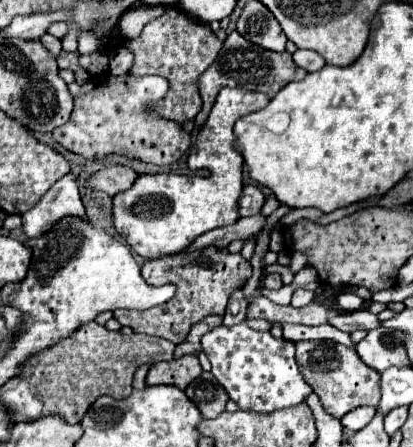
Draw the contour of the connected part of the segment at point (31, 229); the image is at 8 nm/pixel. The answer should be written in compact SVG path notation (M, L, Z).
M73 173L61 177L33 209L23 213L23 231L27 237L41 237L47 229L51 229L51 225L69 215L83 217L87 221L77 177Z

